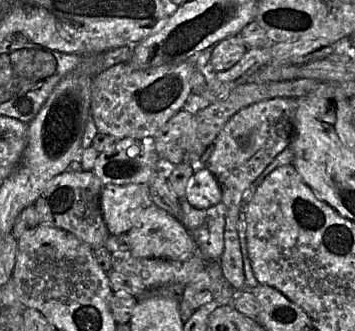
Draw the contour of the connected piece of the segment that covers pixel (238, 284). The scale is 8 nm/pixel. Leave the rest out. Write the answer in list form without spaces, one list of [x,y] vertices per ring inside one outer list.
[[[275,97],[239,110],[222,127],[212,145],[211,155],[205,163],[205,168],[215,176],[220,185],[221,202],[228,208],[225,244],[219,265],[224,278],[237,292],[247,289],[237,230],[237,223],[242,214],[244,193],[268,164],[290,146],[294,135],[296,101],[297,98]]]

